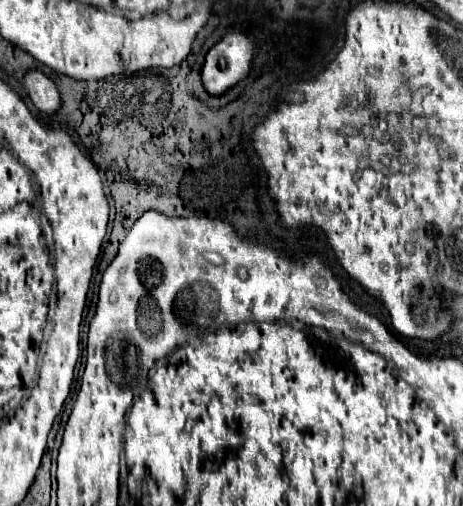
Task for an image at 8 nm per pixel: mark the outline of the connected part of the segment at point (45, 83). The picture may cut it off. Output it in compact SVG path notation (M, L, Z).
M34 70L34 72L28 72L26 74L26 88L28 88L28 94L30 94L30 100L34 102L34 106L52 116L60 110L60 94L54 86L54 82L50 78L46 78L42 72Z

